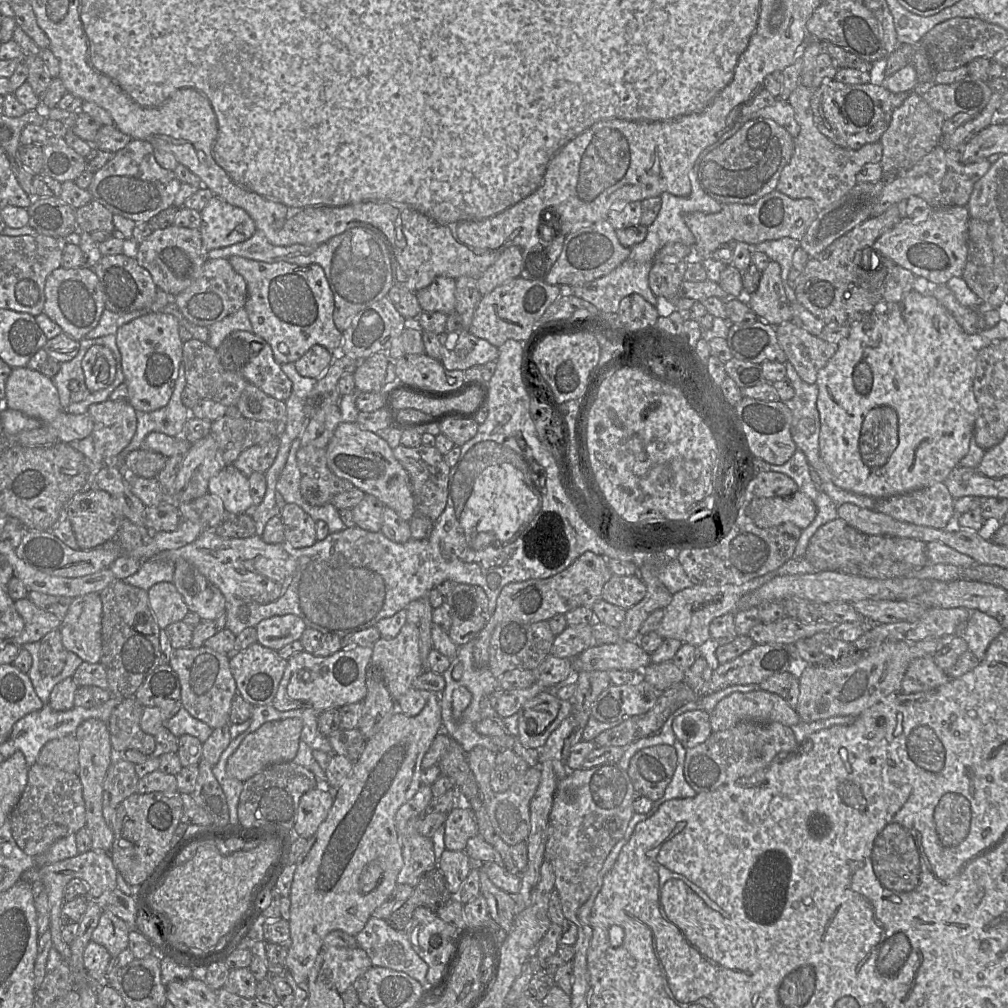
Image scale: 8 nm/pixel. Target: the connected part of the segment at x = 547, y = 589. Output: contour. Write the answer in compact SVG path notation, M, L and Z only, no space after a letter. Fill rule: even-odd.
M586 551L566 569L551 577L507 584L499 594L494 612L476 637L473 650L475 666L488 667L491 635L500 623L511 620L526 623L548 621L557 614L564 615L577 607L592 608L593 604L601 599L603 586L612 575L603 556Z

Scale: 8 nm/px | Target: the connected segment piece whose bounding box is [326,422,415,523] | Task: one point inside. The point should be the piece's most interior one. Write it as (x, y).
(359, 456)

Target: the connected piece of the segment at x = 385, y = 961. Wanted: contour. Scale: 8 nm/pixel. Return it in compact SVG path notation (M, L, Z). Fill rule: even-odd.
M371 917L355 938L372 966L404 972L423 987L427 985L428 966L412 949L405 931L396 931L385 920Z

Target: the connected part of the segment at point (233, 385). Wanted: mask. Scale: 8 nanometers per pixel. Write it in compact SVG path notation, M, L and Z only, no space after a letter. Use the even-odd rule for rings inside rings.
M193 338L183 343L182 363L186 383L197 392L200 399L213 400L226 407L236 405L249 383L226 370L215 349Z

